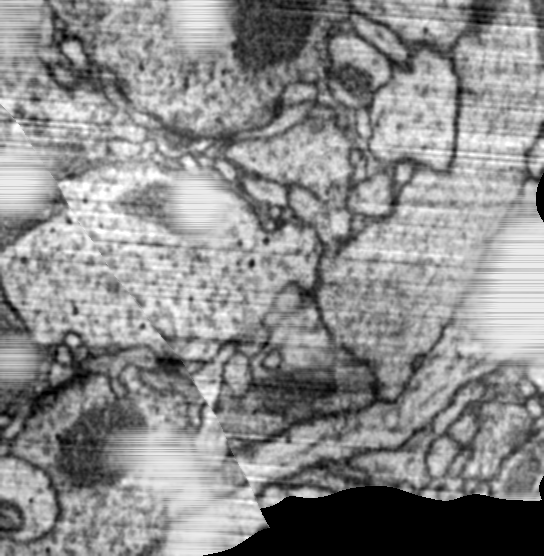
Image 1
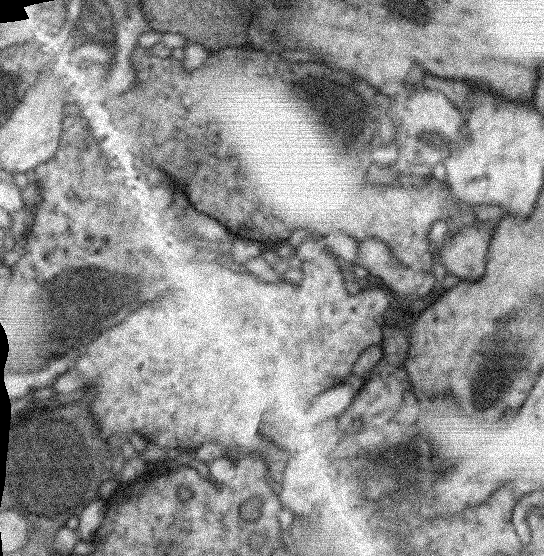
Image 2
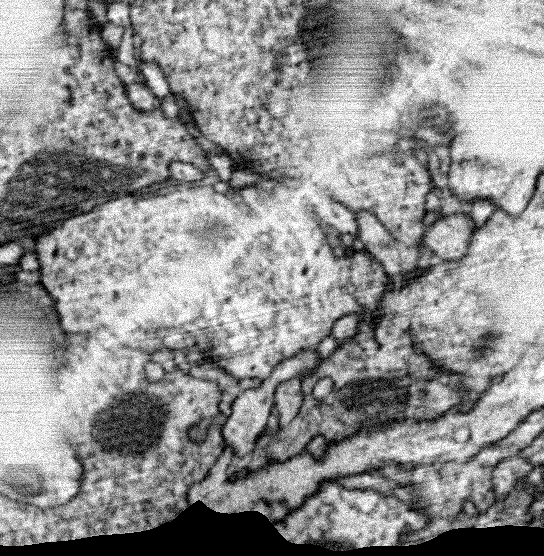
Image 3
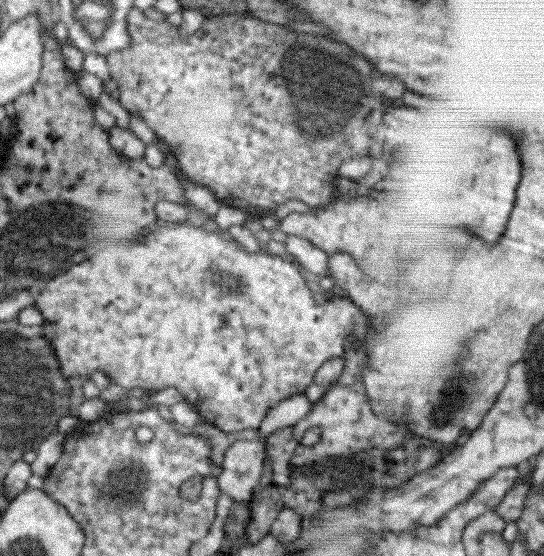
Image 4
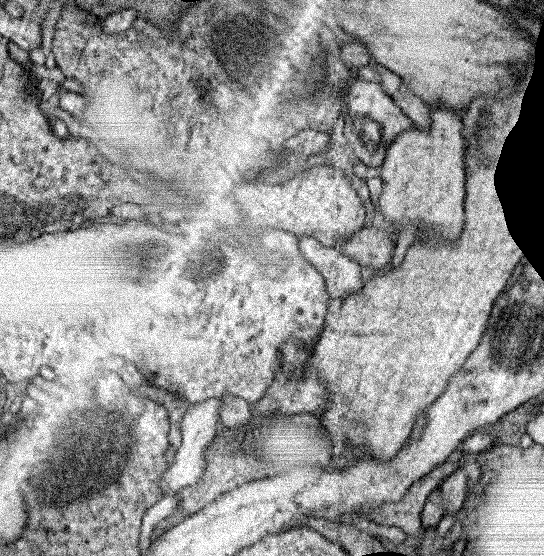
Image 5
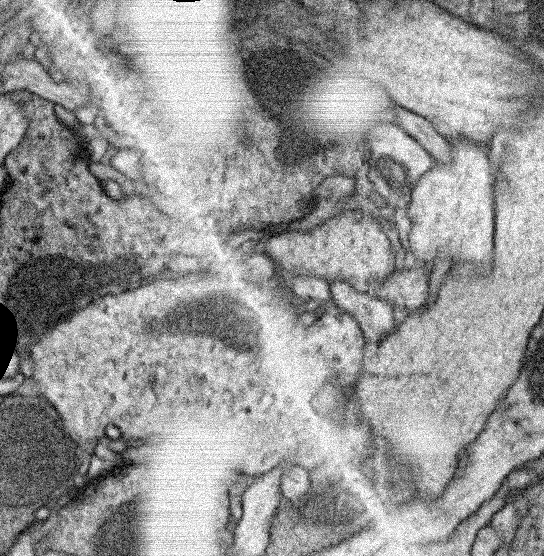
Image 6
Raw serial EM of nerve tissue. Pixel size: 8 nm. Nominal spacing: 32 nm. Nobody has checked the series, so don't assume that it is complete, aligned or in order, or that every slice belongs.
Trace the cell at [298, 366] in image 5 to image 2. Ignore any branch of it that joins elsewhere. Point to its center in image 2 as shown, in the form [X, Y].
[367, 360]

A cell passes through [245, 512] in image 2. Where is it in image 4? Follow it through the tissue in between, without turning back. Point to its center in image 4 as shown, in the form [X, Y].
[189, 491]

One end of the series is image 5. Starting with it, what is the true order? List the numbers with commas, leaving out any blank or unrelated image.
5, 6, 1, 3, 4, 2

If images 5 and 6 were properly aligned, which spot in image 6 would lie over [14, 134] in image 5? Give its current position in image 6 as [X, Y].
[67, 197]

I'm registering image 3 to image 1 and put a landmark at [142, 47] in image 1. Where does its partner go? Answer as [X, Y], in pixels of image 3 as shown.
[219, 77]

